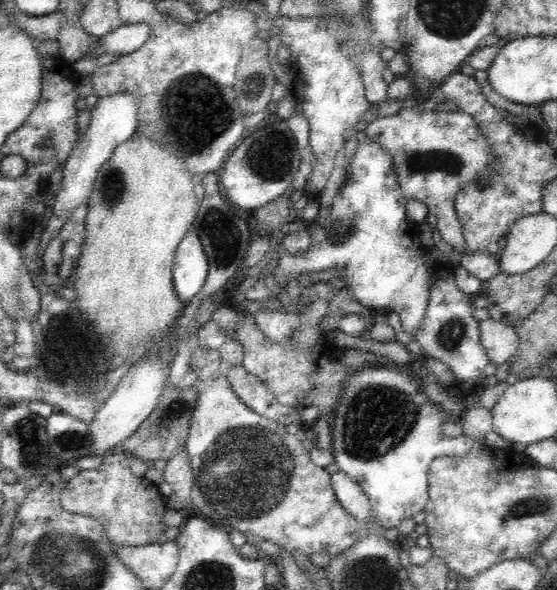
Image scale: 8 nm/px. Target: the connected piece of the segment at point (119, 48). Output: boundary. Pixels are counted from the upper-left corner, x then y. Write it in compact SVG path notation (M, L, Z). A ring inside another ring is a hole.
M145 23L121 24L114 31L108 31L104 37L100 37L105 53L113 53L115 56L123 56L137 50L150 33L150 26Z

